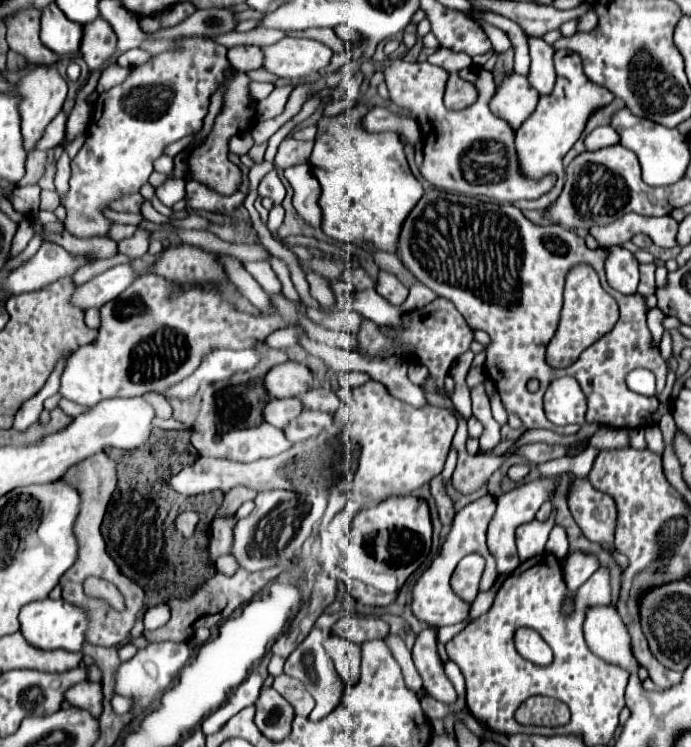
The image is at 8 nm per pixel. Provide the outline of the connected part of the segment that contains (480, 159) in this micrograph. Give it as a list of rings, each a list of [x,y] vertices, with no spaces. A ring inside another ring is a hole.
[[[404,59],[390,61],[388,65],[380,63],[378,67],[386,75],[386,87],[392,103],[410,111],[420,125],[422,143],[424,143],[424,163],[420,167],[420,173],[434,187],[444,191],[456,191],[470,197],[484,195],[494,201],[512,203],[518,199],[536,199],[554,185],[554,179],[550,177],[534,183],[518,175],[514,131],[510,131],[510,125],[506,125],[504,119],[498,119],[488,107],[496,93],[492,71],[478,65],[470,65],[462,69],[460,77],[474,83],[480,97],[468,109],[448,111],[444,107],[442,97],[450,73],[444,67],[432,65],[428,61],[408,63]]]

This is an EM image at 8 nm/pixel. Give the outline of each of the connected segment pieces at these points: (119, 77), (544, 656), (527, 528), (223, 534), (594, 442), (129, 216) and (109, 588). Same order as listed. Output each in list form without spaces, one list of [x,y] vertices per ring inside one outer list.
[[[118,63],[106,67],[106,71],[102,71],[102,75],[100,75],[96,91],[104,93],[104,91],[108,91],[108,89],[120,85],[120,83],[124,83],[130,73],[132,73],[132,67],[120,67]]]
[[[520,627],[514,635],[514,643],[516,643],[516,651],[524,659],[534,661],[536,665],[550,665],[552,663],[552,651],[546,645],[546,641],[540,637],[538,631],[534,631],[530,627]]]
[[[550,519],[540,523],[540,521],[530,521],[524,523],[516,529],[516,545],[518,545],[518,557],[520,561],[526,561],[534,555],[544,553],[544,545],[548,541],[550,533]]]
[[[236,515],[214,519],[214,523],[212,523],[212,539],[210,539],[212,561],[216,561],[224,553],[230,553],[230,547],[232,547],[232,529],[234,529],[236,521],[238,521]]]
[[[600,427],[592,437],[590,445],[604,451],[604,449],[616,449],[616,447],[630,447],[628,431],[626,429],[610,429],[610,427]]]
[[[108,209],[106,211],[106,217],[110,217],[112,221],[116,221],[116,223],[132,223],[132,225],[136,225],[136,227],[140,227],[140,223],[142,223],[142,215],[138,213],[138,215],[134,215],[134,213],[116,213],[116,211],[112,211],[112,209]]]
[[[90,577],[90,579],[86,579],[84,587],[86,587],[86,595],[90,595],[90,597],[102,597],[114,609],[118,609],[118,605],[120,605],[120,599],[118,599],[120,591],[116,589],[116,585],[108,583],[104,579],[98,579],[98,577]]]

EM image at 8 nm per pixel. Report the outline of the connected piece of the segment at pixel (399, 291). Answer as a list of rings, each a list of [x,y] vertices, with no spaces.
[[[380,271],[378,273],[376,291],[382,297],[386,297],[390,303],[394,303],[394,305],[404,303],[406,297],[408,297],[408,287],[394,273],[388,273],[388,271]]]

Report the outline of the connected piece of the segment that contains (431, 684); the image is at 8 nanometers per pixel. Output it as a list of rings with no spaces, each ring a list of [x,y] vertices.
[[[438,627],[424,629],[416,639],[416,645],[412,649],[412,659],[420,677],[424,679],[424,689],[428,691],[428,695],[440,703],[452,705],[456,703],[458,695],[446,677],[438,657],[436,635],[438,635]]]

